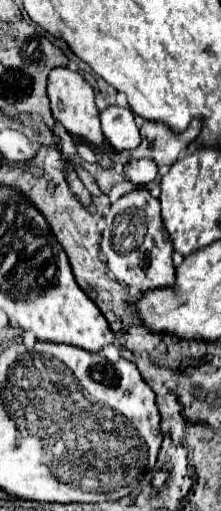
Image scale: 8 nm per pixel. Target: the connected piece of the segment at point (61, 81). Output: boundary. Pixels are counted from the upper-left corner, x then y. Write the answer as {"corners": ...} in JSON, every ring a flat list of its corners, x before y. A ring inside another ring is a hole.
{"corners":[[53,69,49,75,49,85,47,93,51,99,51,113,57,123,63,125,63,129,77,139,79,143,87,143,93,149,101,149,105,145,105,137,101,133,99,125,99,111,95,107,95,95,91,85,75,71,71,69]]}

